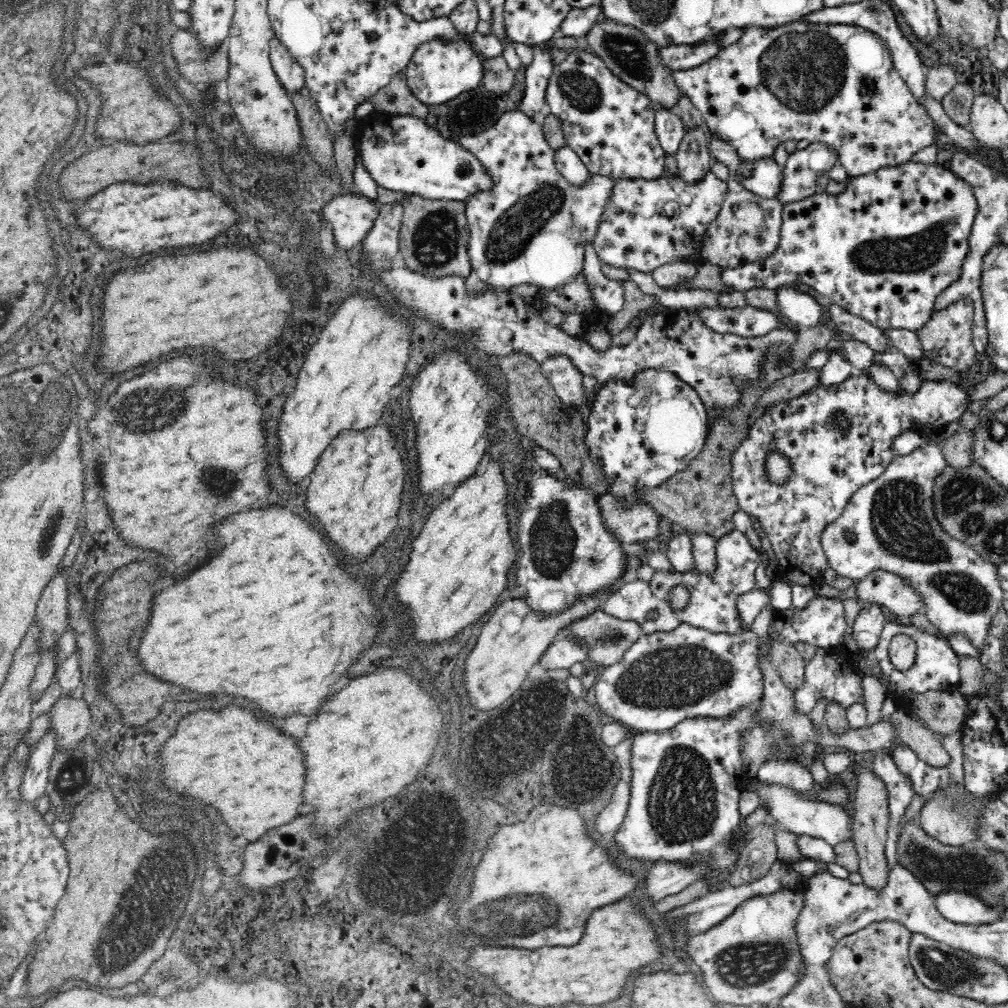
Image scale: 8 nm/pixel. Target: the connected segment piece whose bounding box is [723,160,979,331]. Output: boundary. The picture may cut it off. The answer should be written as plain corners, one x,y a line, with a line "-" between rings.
912,160
906,161
906,162
900,162
900,163
889,163
888,166
882,166
882,168
878,168
878,170
874,170
868,174
860,174
858,176
852,177
850,179
850,182
848,183
848,186
846,187
846,190
840,194
830,194
827,190
821,191
818,190
818,192
814,194
810,194
806,196
806,198
798,198
793,199
792,202
784,202
784,204
781,204
782,206
782,221
780,226
780,233
779,233
779,240
778,245
776,245
776,249
766,257
763,257
762,259
756,260
752,263
746,263
740,265
736,270
731,270
730,272
726,272
726,274
723,275
723,282
730,287
737,288
737,291
746,292
749,289
754,288
765,288
765,289
773,289
776,290
776,288
780,286
785,285
800,285
805,284
806,286
810,286
810,288
814,289
815,293
820,293
821,295
824,295
830,300
832,300
833,305
835,305
838,308
842,308
844,310
847,310
850,314
854,314
856,316
859,316
860,318
863,318
864,320
867,320
870,322
870,324
873,324
874,326
877,326
880,328
907,328
908,330
916,330
916,328
920,328
924,322
928,322
928,319
931,317
932,314
929,314
929,311
932,310
933,305
935,304
936,298
940,297
940,294
944,293
944,290
948,290
954,282
957,280
960,280
960,277
962,274
964,274
964,262
967,261
968,254
970,252
970,238
972,234
972,227
974,222
976,221
976,215
979,213
979,199
978,194
974,194
974,188
972,188
972,184
968,182
968,180
964,180
962,176
958,176
958,174
954,173
954,170
950,168
950,161
944,163
944,162
914,162

